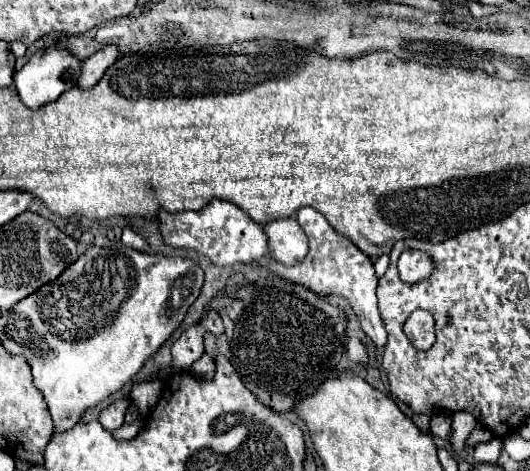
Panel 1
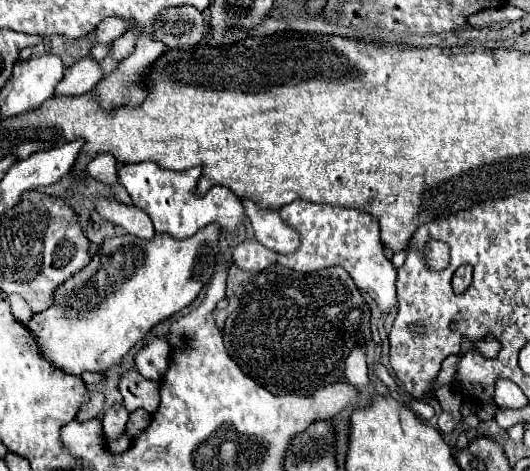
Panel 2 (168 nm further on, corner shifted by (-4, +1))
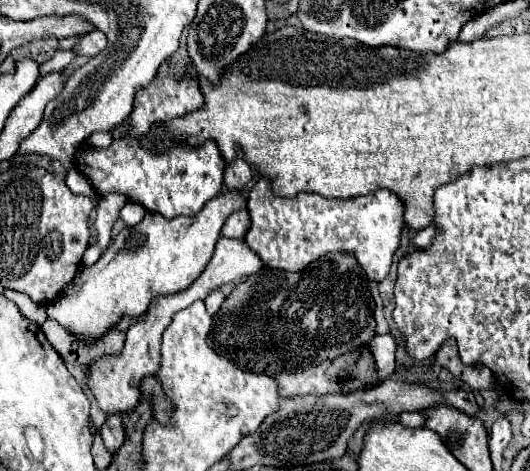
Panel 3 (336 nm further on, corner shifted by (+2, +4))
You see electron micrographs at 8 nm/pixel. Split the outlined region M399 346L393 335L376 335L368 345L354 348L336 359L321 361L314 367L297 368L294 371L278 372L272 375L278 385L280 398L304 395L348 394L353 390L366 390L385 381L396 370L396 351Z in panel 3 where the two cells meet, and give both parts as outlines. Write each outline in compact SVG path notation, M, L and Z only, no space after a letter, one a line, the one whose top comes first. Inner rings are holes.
M384 334L376 335L373 340L368 343L369 350L373 352L378 382L385 381L389 374L393 374L396 370L396 351L399 346L393 335Z
M368 345L354 348L339 355L336 359L321 361L314 367L297 368L291 372L278 372L272 377L278 385L280 398L333 393L348 394L350 391L366 390L378 384L374 354L369 350Z

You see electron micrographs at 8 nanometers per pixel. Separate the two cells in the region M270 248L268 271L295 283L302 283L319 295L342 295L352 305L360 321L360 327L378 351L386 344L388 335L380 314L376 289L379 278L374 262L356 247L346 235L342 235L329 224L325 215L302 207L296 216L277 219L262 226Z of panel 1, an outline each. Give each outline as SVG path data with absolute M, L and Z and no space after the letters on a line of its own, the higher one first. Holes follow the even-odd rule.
M307 206L297 210L296 219L309 243L306 259L294 266L282 265L271 259L267 265L268 271L292 282L302 283L319 295L335 296L338 294L347 298L369 341L374 344L377 351L383 348L388 335L378 306L376 289L379 278L375 273L374 262L359 247L356 247L351 239L336 231L325 215L313 207Z
M296 216L277 219L262 226L267 236L269 257L282 265L294 266L306 259L309 252L307 236L303 233Z

